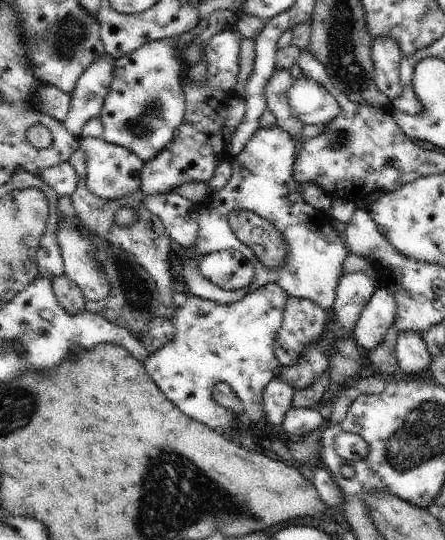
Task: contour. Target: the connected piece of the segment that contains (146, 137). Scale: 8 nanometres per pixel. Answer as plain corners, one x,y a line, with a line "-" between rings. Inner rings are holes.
179,36
145,43
130,55
114,59
113,81
98,117
104,128
102,139
131,151
144,163
153,160
161,154
161,151
169,147
183,124
186,102
185,91
181,85
181,67
184,63
177,59
177,39

